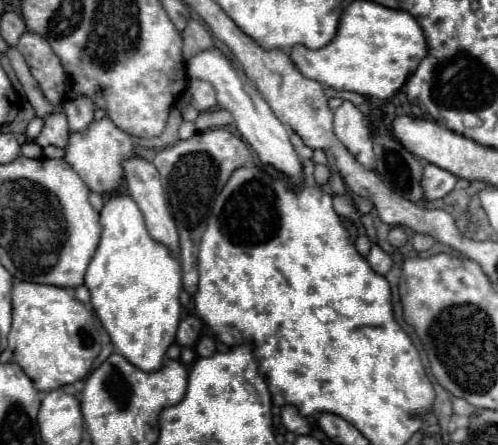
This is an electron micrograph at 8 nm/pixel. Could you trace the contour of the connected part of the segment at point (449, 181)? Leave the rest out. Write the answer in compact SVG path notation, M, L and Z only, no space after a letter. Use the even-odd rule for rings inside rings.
M425 164L423 178L421 178L421 188L425 190L425 202L443 198L445 194L449 194L453 190L455 182L457 182L457 176L453 176L451 172L447 172L435 164Z

